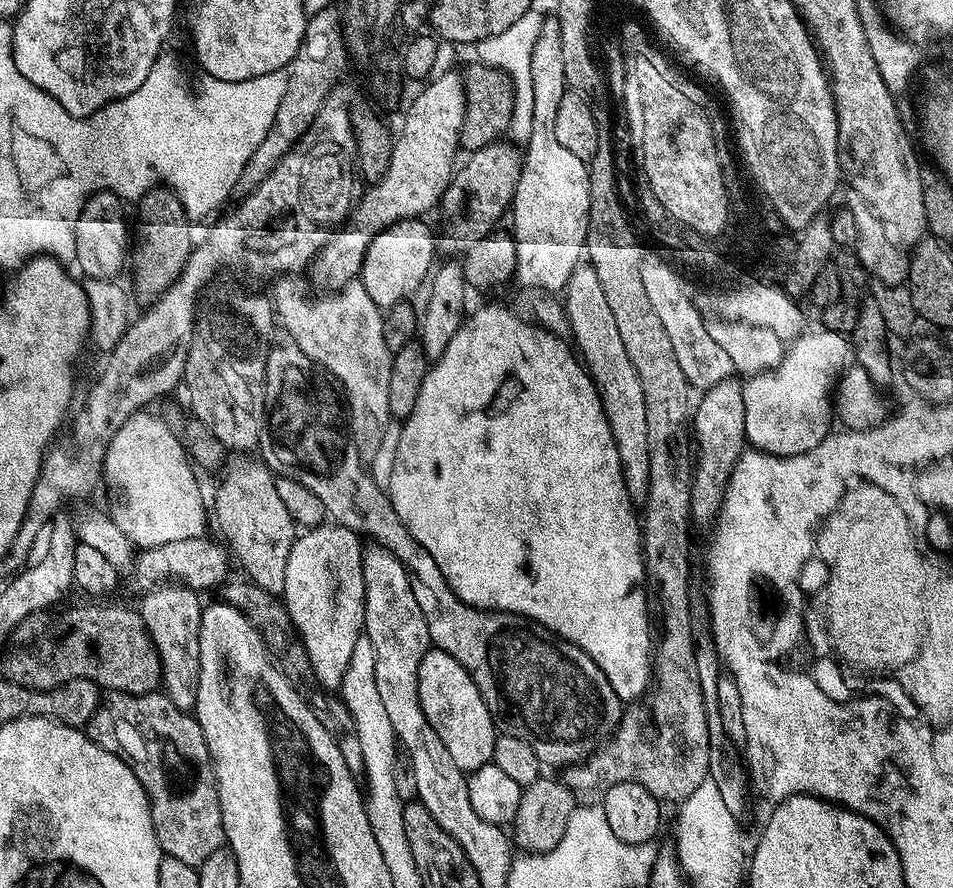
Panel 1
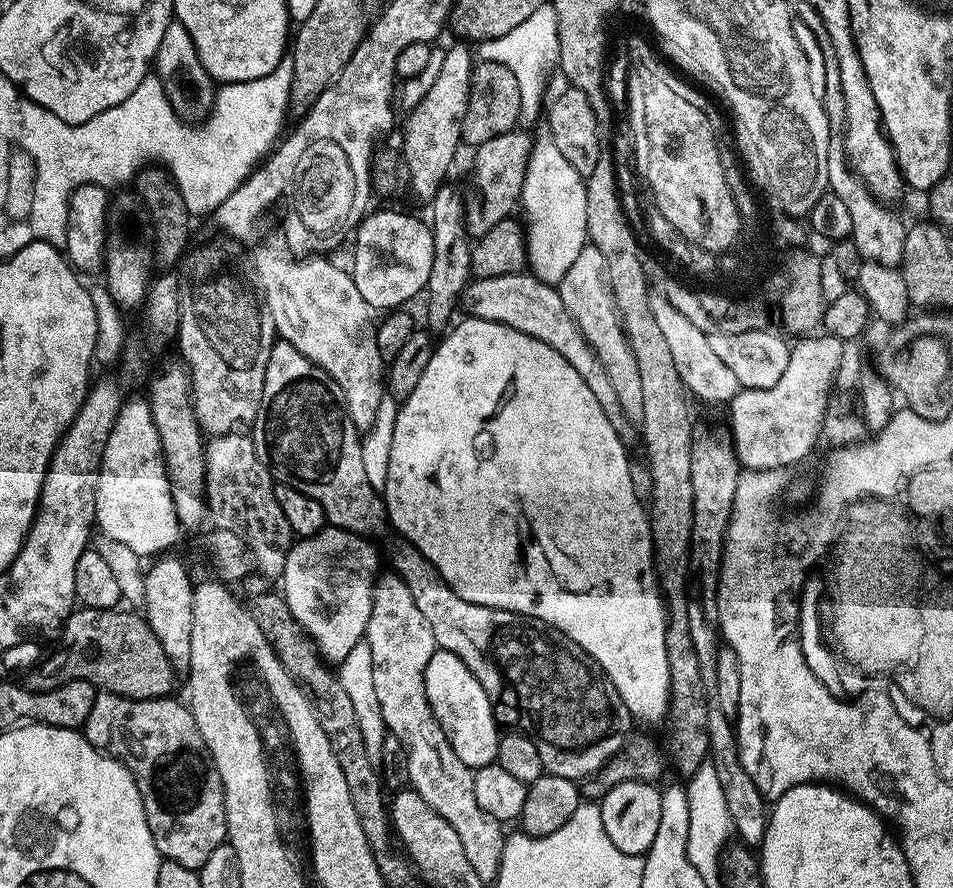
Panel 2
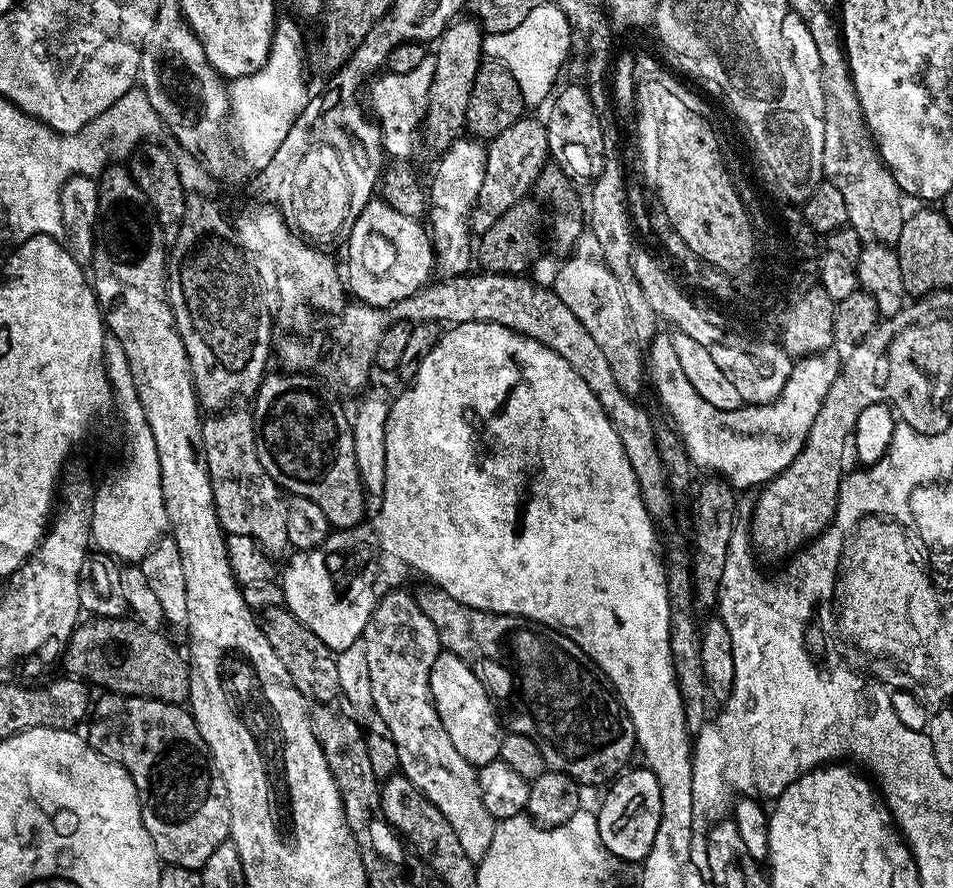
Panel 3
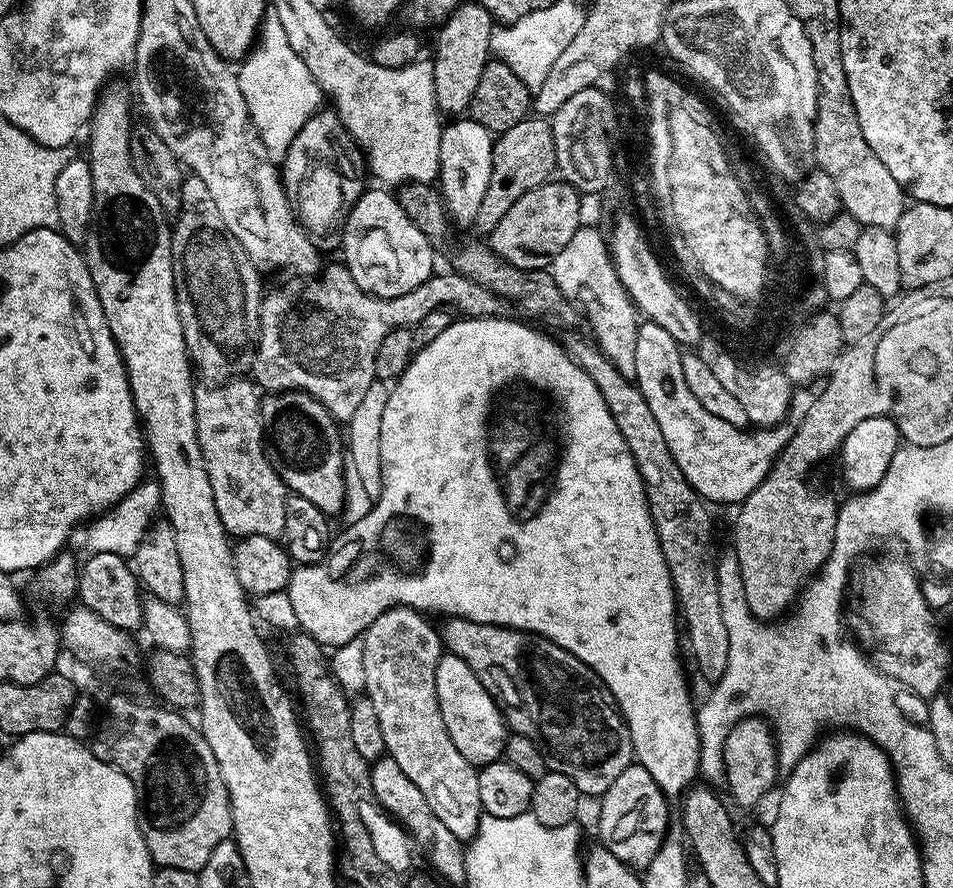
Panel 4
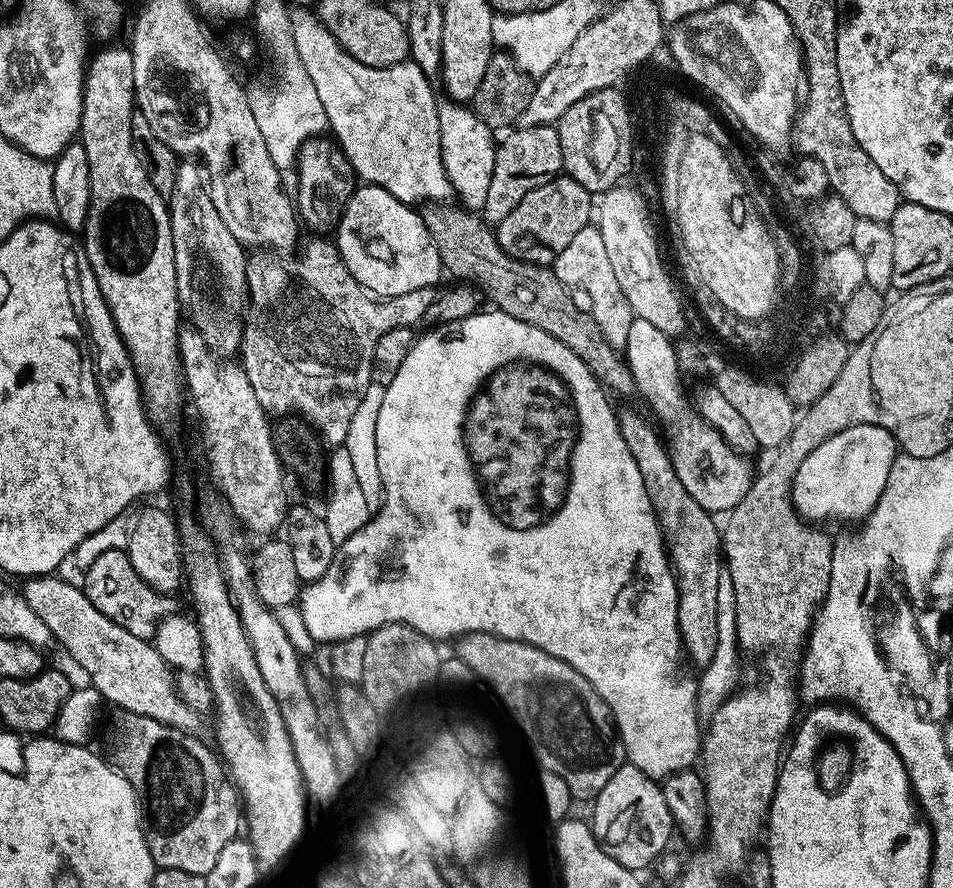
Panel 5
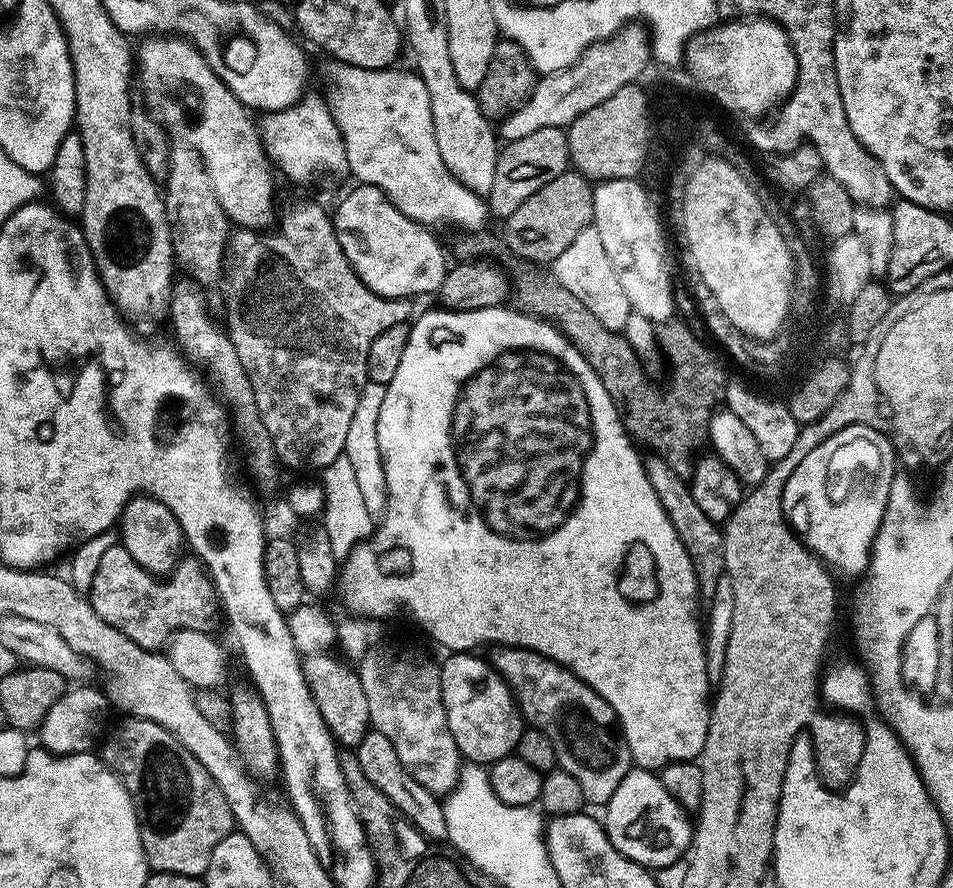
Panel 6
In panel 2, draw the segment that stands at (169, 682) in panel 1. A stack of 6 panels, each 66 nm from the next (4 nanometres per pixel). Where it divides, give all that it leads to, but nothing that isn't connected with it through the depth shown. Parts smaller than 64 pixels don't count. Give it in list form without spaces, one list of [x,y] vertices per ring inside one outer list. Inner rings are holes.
[[[161,555],[147,565],[144,573],[145,602],[142,615],[147,620],[150,630],[154,630],[154,638],[162,642],[166,658],[170,658],[170,662],[178,670],[187,670],[190,666],[190,637],[194,631],[194,580],[188,577],[187,566],[172,555]]]

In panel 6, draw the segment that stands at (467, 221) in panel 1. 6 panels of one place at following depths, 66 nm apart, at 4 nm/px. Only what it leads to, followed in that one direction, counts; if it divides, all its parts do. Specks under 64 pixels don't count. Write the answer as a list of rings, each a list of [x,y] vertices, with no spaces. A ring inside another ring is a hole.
[[[543,128],[526,134],[526,138],[507,141],[499,149],[494,170],[494,186],[486,194],[489,213],[493,217],[507,218],[546,182],[558,178],[558,174],[569,171],[568,133],[562,128]]]

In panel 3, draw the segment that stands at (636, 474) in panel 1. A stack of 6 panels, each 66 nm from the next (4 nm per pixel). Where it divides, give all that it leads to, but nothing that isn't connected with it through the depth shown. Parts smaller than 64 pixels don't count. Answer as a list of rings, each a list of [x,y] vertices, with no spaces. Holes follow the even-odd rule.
[[[590,230],[581,232],[572,251],[561,260],[564,261],[556,272],[554,283],[558,298],[570,306],[578,322],[582,322],[582,326],[586,326],[586,331],[594,337],[594,343],[602,349],[618,386],[622,386],[627,396],[639,397],[640,387],[646,384],[646,352],[634,334],[630,310],[626,310],[626,298],[622,298],[622,286],[618,286],[618,278],[614,278],[610,266],[606,266],[598,238],[594,238]]]

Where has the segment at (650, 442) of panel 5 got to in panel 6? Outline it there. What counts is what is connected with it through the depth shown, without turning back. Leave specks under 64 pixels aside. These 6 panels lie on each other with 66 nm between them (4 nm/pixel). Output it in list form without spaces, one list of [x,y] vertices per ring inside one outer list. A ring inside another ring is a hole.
[[[649,455],[644,460],[644,469],[650,478],[650,486],[654,486],[654,494],[658,494],[658,502],[662,502],[662,510],[666,510],[666,518],[670,518],[674,530],[678,530],[678,538],[682,538],[682,546],[686,546],[686,554],[690,554],[690,562],[696,571],[699,595],[711,598],[716,593],[716,584],[725,575],[724,533],[721,525],[711,521],[702,512],[691,493],[689,481],[679,476],[661,456]]]

